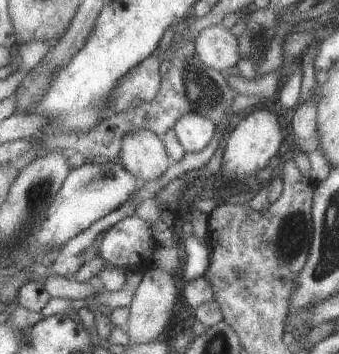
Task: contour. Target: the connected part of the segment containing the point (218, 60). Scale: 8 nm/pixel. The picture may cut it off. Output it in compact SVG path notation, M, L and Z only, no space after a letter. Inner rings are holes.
M222 24L206 27L196 42L204 62L224 73L238 66L243 59L239 37Z

